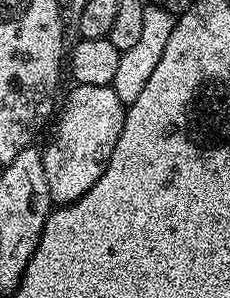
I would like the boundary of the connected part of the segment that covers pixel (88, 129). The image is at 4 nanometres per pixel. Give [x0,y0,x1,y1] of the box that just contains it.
[43,83,126,205]

